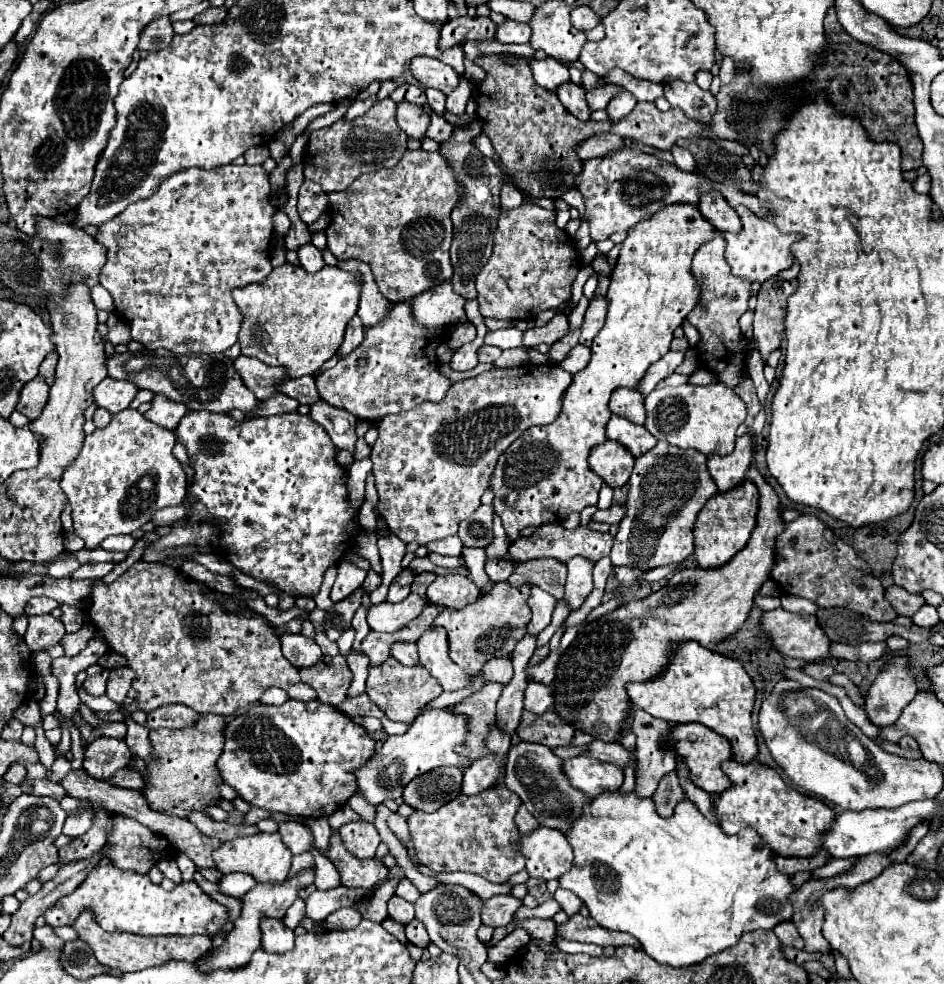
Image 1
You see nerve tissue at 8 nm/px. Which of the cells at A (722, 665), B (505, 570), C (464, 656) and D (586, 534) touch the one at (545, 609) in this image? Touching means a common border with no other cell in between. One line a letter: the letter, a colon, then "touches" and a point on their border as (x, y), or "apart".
A: apart
B: apart
C: touches (529, 607)
D: apart

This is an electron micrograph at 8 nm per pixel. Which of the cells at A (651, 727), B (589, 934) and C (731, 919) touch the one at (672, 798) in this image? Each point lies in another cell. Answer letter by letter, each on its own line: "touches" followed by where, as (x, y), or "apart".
A: touches (660, 780)
B: apart
C: touches (671, 811)

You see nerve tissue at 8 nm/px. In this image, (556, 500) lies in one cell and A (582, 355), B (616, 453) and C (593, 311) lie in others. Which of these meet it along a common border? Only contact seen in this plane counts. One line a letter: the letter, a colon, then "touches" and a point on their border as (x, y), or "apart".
A: touches (586, 364)
B: touches (589, 465)
C: touches (604, 321)

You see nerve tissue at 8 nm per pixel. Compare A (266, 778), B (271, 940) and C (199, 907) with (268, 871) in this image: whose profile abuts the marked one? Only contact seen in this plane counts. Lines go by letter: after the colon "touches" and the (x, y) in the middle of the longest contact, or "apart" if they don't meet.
A: apart
B: apart
C: apart

